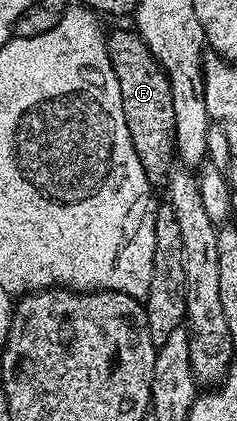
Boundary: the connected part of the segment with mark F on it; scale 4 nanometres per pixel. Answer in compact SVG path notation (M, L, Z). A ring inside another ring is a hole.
M119 28L107 36L107 53L113 66L113 74L117 74L117 82L121 86L121 110L125 110L125 126L129 126L129 138L133 138L133 146L137 150L137 158L141 158L141 166L152 186L163 186L167 182L167 173L173 167L173 147L175 143L175 115L173 114L173 94L169 86L167 72L153 58L149 46L139 37L138 32Z

